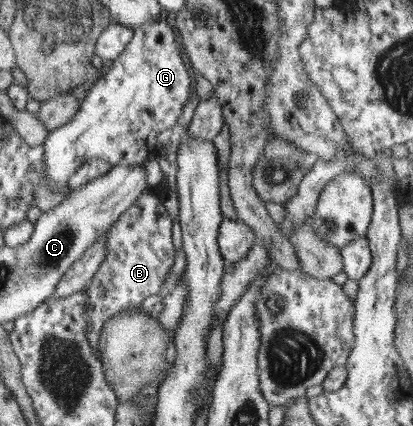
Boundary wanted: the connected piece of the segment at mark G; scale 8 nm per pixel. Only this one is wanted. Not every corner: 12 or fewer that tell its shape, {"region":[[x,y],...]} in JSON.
{"region":[[173,20],[135,27],[43,144],[48,188],[142,165],[193,75]]}

